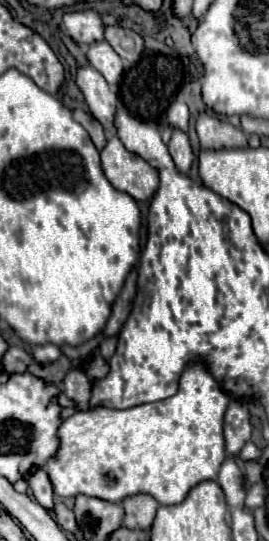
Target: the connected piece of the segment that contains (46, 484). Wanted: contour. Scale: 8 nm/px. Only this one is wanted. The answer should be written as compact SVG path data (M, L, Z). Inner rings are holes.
M39 469L37 473L33 473L33 477L29 479L29 487L33 491L33 497L35 501L45 507L47 511L53 511L55 503L53 503L53 487L51 487L51 481L45 473L45 469Z

